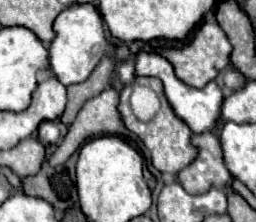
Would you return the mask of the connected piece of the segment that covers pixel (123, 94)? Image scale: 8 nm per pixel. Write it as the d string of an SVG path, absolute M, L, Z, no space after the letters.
M138 77L136 79L136 83L138 85L146 85L146 87L150 87L150 89L154 89L156 93L158 93L158 97L160 97L160 111L156 113L156 117L152 119L152 121L148 121L148 123L142 123L142 121L138 121L136 117L134 117L134 113L132 113L132 109L130 109L130 87L124 87L122 91L120 91L120 105L118 105L118 109L120 109L120 113L122 113L122 121L124 121L124 125L132 131L132 133L136 133L140 139L142 139L142 143L148 147L148 151L150 151L150 155L152 155L152 165L158 169L158 171L162 171L162 173L178 173L178 171L182 171L186 165L190 165L194 159L196 159L196 155L198 155L198 147L194 147L192 145L192 131L190 131L190 127L174 113L174 109L170 107L170 103L168 103L168 99L166 99L166 95L164 95L164 89L162 89L162 81L160 79L156 79L156 77Z

